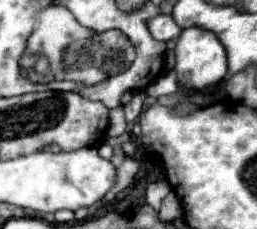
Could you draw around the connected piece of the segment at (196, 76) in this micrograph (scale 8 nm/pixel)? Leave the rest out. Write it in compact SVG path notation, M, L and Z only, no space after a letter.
M197 26L183 28L181 30L181 36L177 38L175 54L177 54L177 62L175 62L177 82L185 90L205 90L209 86L219 84L227 76L225 48L217 40L217 36L213 32L209 32L209 30L205 30L205 28L197 28Z

